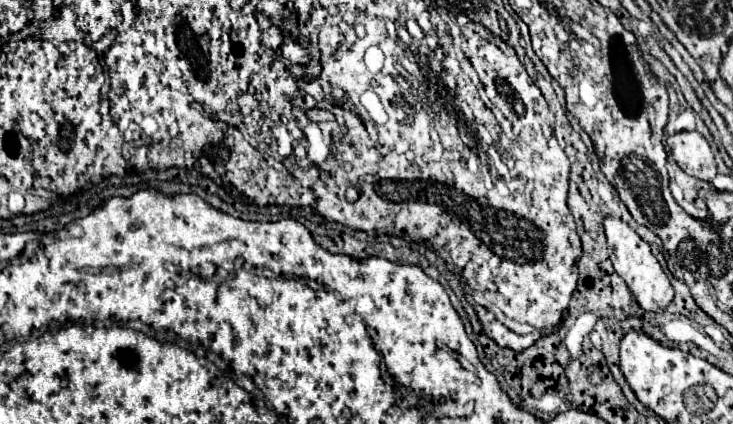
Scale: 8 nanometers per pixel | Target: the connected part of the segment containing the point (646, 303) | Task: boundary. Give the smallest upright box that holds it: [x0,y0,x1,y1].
[604,216,674,312]

